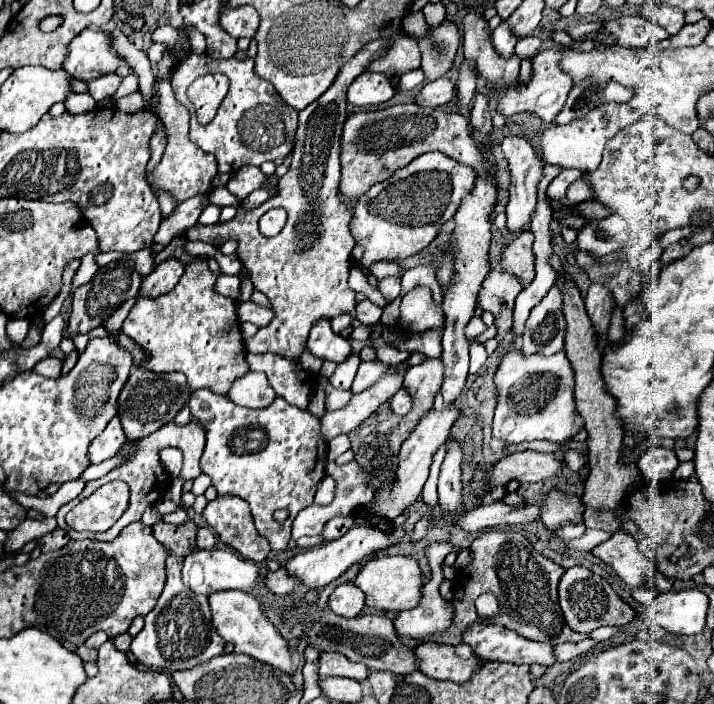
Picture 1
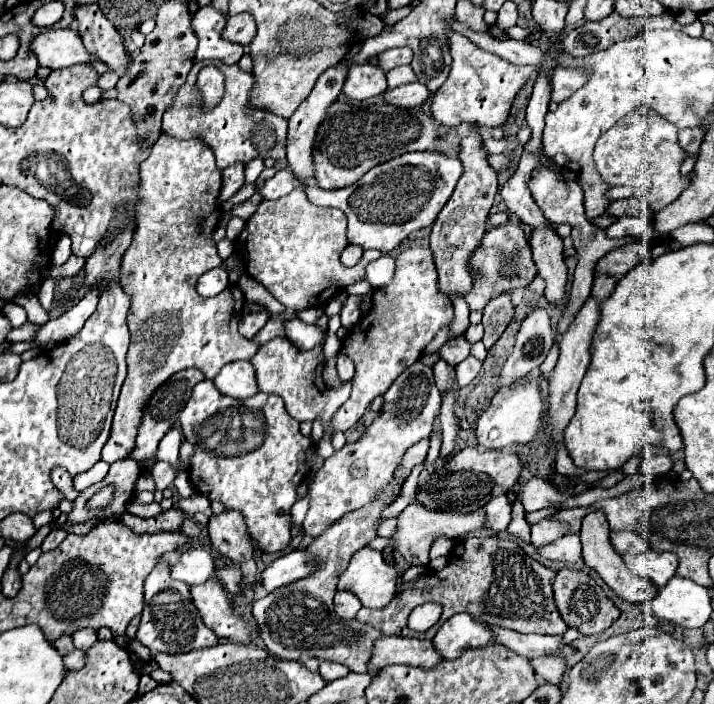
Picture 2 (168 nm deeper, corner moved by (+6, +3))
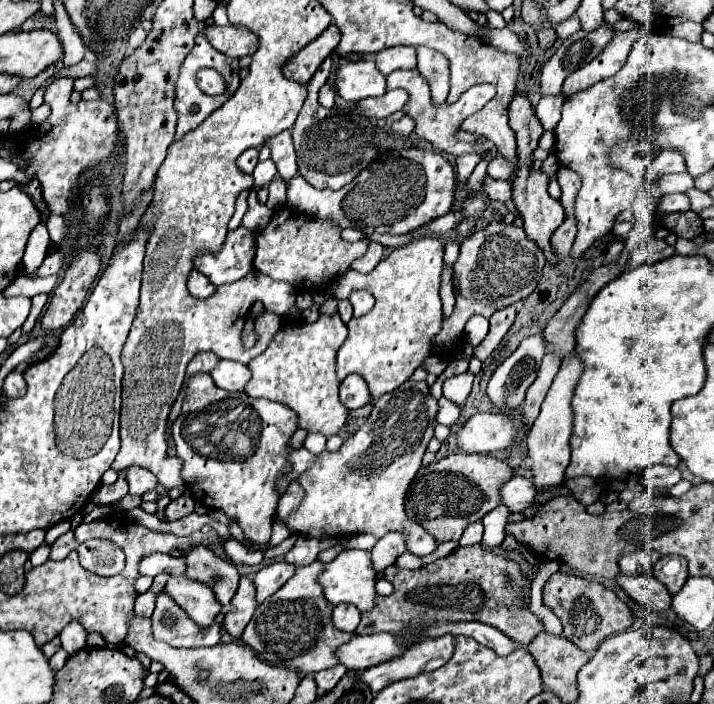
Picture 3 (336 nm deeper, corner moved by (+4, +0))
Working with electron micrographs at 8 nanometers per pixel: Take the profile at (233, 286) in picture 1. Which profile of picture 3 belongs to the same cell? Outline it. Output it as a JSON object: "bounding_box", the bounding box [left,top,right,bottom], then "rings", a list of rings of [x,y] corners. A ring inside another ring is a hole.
{"bounding_box":[187,269,215,299],"rings":[[[193,269],[193,271],[189,273],[189,277],[187,277],[187,289],[189,289],[189,293],[191,293],[193,297],[197,297],[197,299],[207,299],[207,297],[213,295],[215,285],[213,285],[209,279],[205,279],[203,273],[199,273],[199,271]]]}

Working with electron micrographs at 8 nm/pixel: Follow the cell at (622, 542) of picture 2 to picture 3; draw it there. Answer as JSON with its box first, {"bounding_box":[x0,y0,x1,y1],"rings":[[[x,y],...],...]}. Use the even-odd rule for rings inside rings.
{"bounding_box":[619,551,661,575],"rings":[[[635,551],[635,553],[629,553],[625,555],[621,561],[619,561],[619,567],[621,567],[621,573],[625,575],[653,575],[653,565],[661,559],[661,553],[659,551]]]}

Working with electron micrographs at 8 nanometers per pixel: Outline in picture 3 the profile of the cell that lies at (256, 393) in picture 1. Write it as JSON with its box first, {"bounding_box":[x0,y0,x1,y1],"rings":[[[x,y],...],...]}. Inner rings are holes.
{"bounding_box":[209,361,251,391],"rings":[[[219,361],[219,365],[209,375],[225,391],[243,391],[245,383],[251,377],[251,371],[247,369],[247,365],[235,361]]]}

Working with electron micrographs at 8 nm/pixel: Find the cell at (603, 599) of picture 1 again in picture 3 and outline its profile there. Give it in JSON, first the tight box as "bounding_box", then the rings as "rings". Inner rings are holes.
{"bounding_box":[543,573,633,651],"rings":[[[555,573],[543,587],[543,603],[561,619],[563,635],[583,651],[595,651],[607,637],[633,625],[631,609],[605,585],[577,575]]]}

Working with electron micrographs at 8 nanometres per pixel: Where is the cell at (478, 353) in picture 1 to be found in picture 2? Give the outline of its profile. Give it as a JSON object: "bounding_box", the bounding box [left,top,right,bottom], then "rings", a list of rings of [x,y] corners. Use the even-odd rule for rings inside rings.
{"bounding_box":[455,356,481,386],"rings":[[[467,356],[463,362],[459,362],[455,366],[455,372],[457,372],[457,384],[459,386],[467,386],[481,370],[481,360],[477,360],[475,356]]]}

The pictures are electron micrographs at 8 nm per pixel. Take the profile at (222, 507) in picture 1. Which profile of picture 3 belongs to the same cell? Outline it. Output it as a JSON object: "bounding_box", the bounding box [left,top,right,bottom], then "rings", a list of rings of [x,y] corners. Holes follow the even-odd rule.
{"bounding_box":[223,579,257,639],"rings":[[[241,579],[239,589],[229,605],[229,611],[225,613],[225,621],[223,621],[225,633],[229,633],[233,639],[239,639],[243,635],[245,625],[251,621],[255,609],[257,609],[255,587],[251,579]]]}

